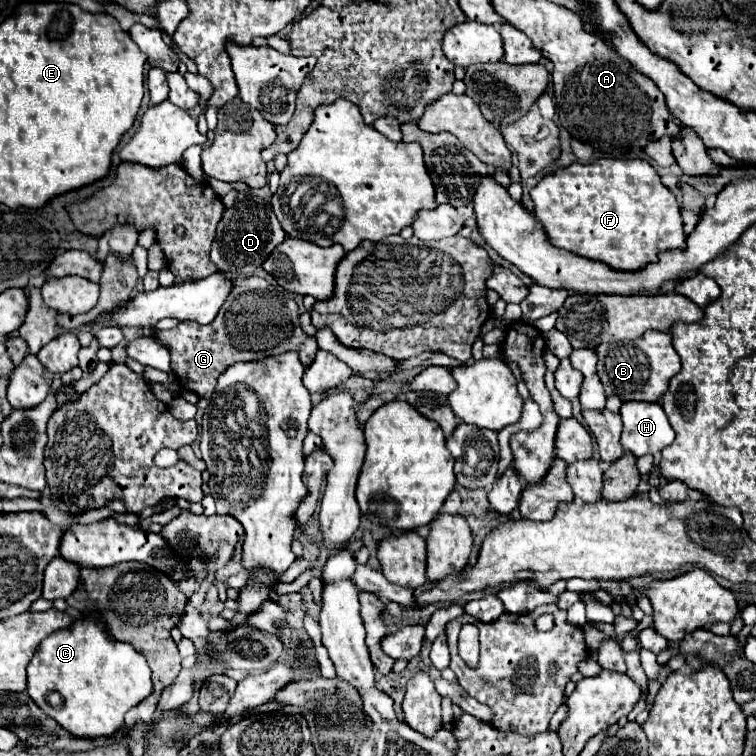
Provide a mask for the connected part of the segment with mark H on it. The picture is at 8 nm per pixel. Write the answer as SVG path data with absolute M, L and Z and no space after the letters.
M626 401L620 407L620 415L624 421L624 431L622 431L622 445L626 451L634 453L636 457L642 455L656 455L664 447L668 447L674 441L674 429L668 423L668 417L662 409L660 403L646 403L646 401Z

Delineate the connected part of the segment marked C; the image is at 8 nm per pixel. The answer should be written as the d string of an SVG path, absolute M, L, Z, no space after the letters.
M92 617L78 619L66 631L54 631L50 637L46 637L46 641L42 641L42 649L38 649L28 665L26 693L48 717L80 739L96 739L116 733L124 725L126 711L144 701L152 691L150 667L146 665L146 659L140 653L134 653L130 645L110 641L110 637L102 633L102 625L98 625L98 621Z

